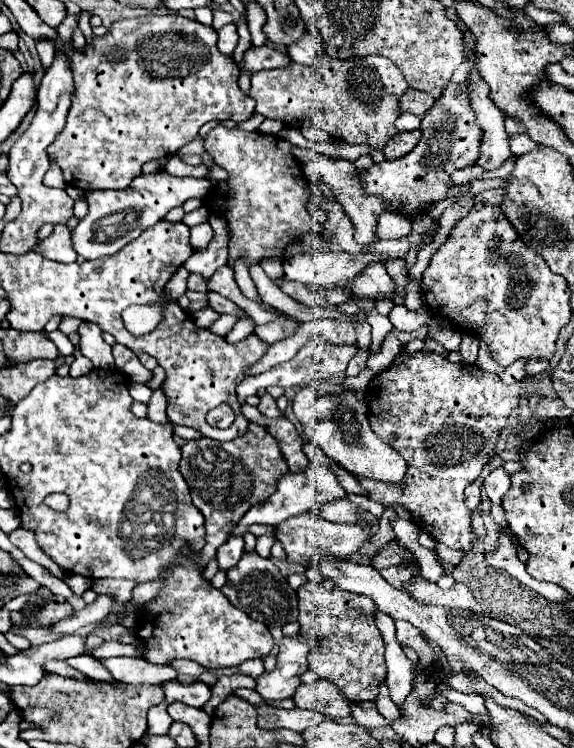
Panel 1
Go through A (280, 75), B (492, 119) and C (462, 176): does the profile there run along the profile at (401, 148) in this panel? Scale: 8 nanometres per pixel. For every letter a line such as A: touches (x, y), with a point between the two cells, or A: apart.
A: touches (389, 140)
B: apart
C: apart

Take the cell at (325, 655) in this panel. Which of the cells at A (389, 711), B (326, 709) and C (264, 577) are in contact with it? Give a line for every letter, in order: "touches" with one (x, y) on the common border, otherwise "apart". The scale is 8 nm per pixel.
A: touches (378, 689)
B: touches (337, 688)
C: touches (297, 604)

